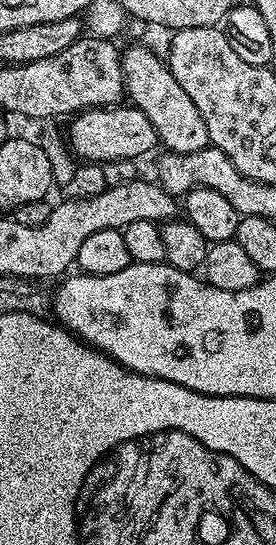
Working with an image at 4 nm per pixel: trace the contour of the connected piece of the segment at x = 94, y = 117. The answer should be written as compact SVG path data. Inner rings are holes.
M130 104L97 106L94 110L76 113L70 122L69 149L76 159L83 162L139 160L142 154L149 153L159 142L153 124L149 124L149 116Z

